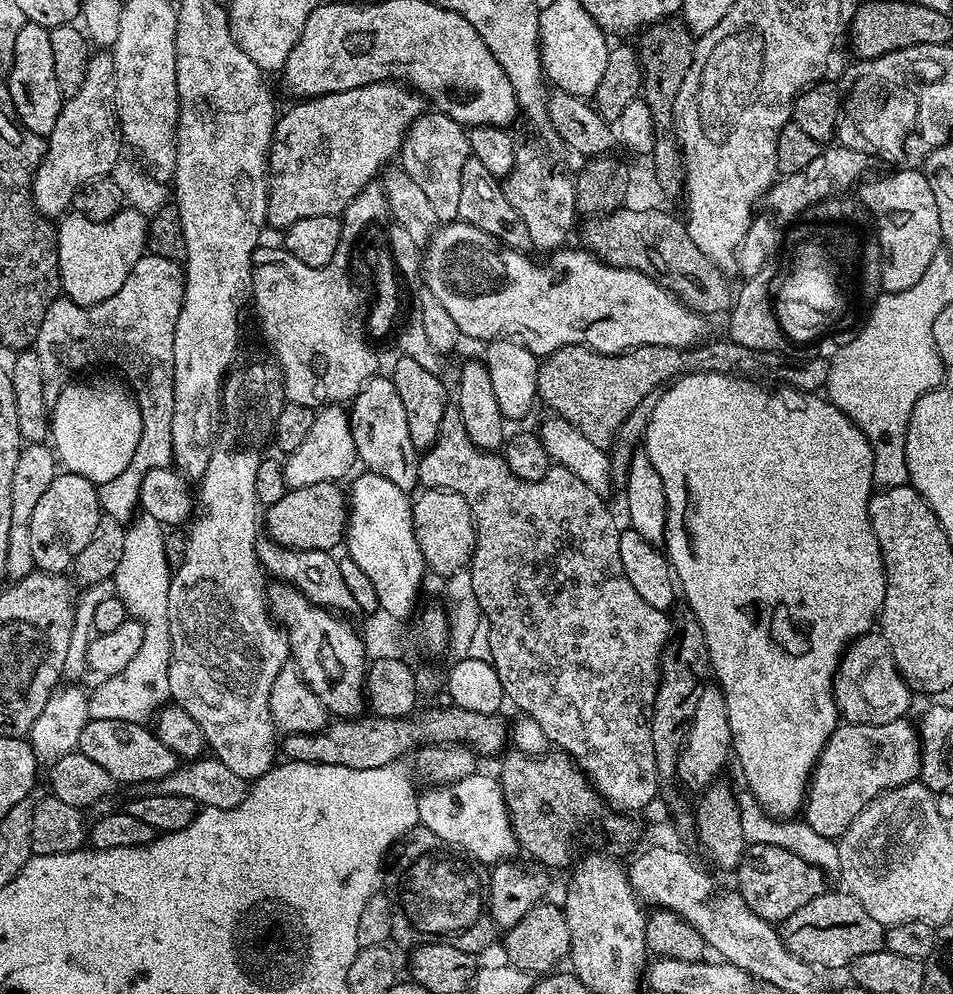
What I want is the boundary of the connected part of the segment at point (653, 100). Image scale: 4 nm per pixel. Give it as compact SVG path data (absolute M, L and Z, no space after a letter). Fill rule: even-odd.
M680 18L657 20L647 25L639 36L638 55L640 69L644 72L642 98L650 106L650 114L657 126L664 126L672 119L672 103L682 86L682 78L686 78L686 70L690 70L694 37L689 32L688 25Z

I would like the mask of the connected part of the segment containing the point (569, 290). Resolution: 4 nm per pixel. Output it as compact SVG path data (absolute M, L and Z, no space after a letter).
M457 218L441 223L428 241L423 253L422 280L428 283L425 284L426 290L434 294L434 298L438 298L449 312L450 318L454 318L461 337L468 339L469 336L483 342L515 338L537 358L571 344L587 344L596 352L617 356L619 352L629 352L631 348L642 346L688 350L705 339L705 317L682 303L654 278L638 270L615 268L583 247L567 248L553 251L547 257L547 268L544 264L535 264L521 249L509 248L486 230Z

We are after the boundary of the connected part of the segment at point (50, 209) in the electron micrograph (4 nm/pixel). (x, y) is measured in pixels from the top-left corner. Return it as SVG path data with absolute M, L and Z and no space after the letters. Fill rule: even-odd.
M93 51L88 58L86 79L76 96L67 97L61 103L54 130L46 137L44 157L32 176L32 200L41 216L59 218L65 215L83 184L109 175L119 162L122 137L117 98L118 78L111 51Z

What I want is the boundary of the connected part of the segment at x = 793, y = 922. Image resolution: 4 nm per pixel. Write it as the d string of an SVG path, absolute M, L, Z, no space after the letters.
M825 890L818 898L794 910L778 928L782 942L790 954L814 964L821 970L849 967L856 957L884 948L885 925L875 921L853 895L843 890Z

